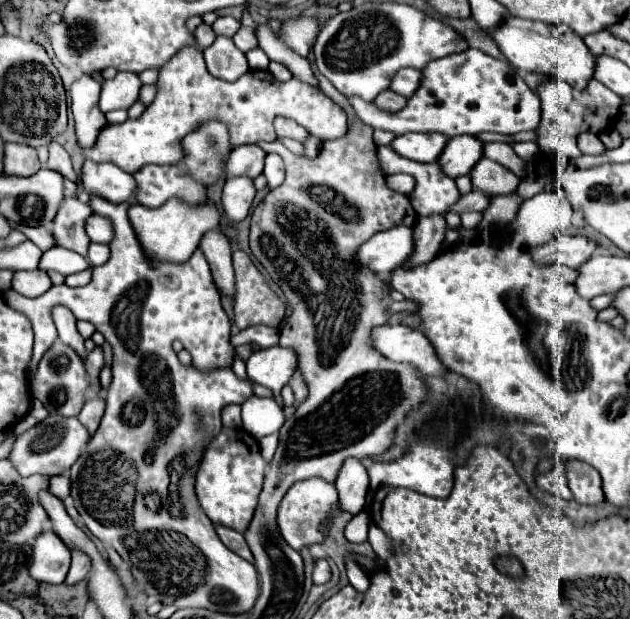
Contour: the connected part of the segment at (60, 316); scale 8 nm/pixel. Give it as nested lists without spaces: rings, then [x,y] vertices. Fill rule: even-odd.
[[[56,305],[54,307],[54,325],[58,329],[58,337],[68,343],[82,359],[86,357],[86,351],[84,351],[84,339],[80,337],[80,333],[76,331],[76,317],[72,315],[72,311],[68,311],[64,305]]]

